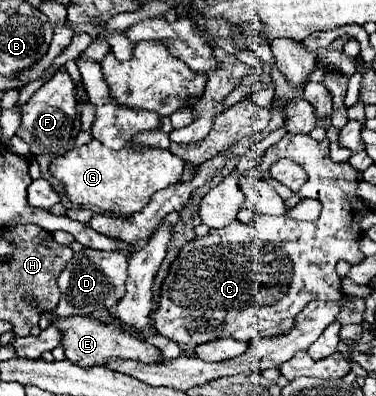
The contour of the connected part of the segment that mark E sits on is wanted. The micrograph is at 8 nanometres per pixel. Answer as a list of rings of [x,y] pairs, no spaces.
[[[70,315],[70,317],[52,317],[52,325],[56,325],[62,333],[62,341],[60,345],[64,347],[66,351],[66,359],[70,359],[72,363],[80,365],[80,367],[96,367],[96,365],[104,365],[108,359],[114,359],[114,357],[122,357],[122,359],[138,359],[142,363],[156,363],[156,361],[162,361],[160,357],[160,351],[146,343],[146,341],[140,341],[124,331],[116,331],[114,327],[104,327],[104,323],[96,323],[94,319],[90,317],[82,317],[82,315]]]

